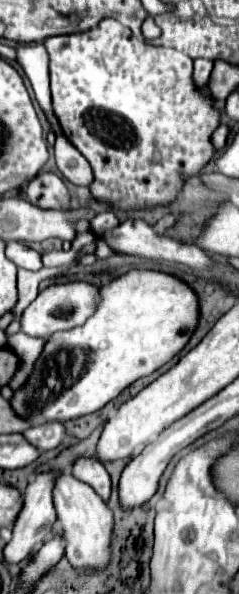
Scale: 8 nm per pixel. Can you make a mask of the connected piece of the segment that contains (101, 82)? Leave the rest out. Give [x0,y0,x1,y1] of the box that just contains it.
[45,18,221,210]

